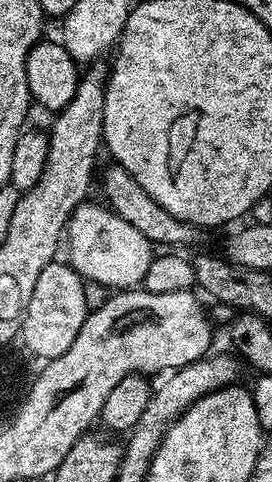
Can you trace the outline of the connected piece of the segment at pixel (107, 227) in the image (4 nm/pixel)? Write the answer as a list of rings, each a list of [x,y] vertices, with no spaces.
[[[86,200],[77,206],[65,229],[66,259],[82,281],[106,290],[136,289],[144,283],[155,247],[146,236],[100,203]]]

